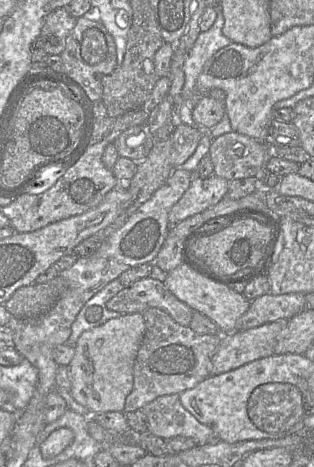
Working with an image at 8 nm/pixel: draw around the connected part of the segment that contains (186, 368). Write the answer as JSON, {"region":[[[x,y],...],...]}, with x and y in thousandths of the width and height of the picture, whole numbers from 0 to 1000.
{"region":[[[471,660],[449,672],[462,715],[430,769],[424,831],[401,852],[395,884],[446,878],[506,848],[573,844],[669,805],[675,767],[707,728],[707,715],[627,715],[506,660]]]}

